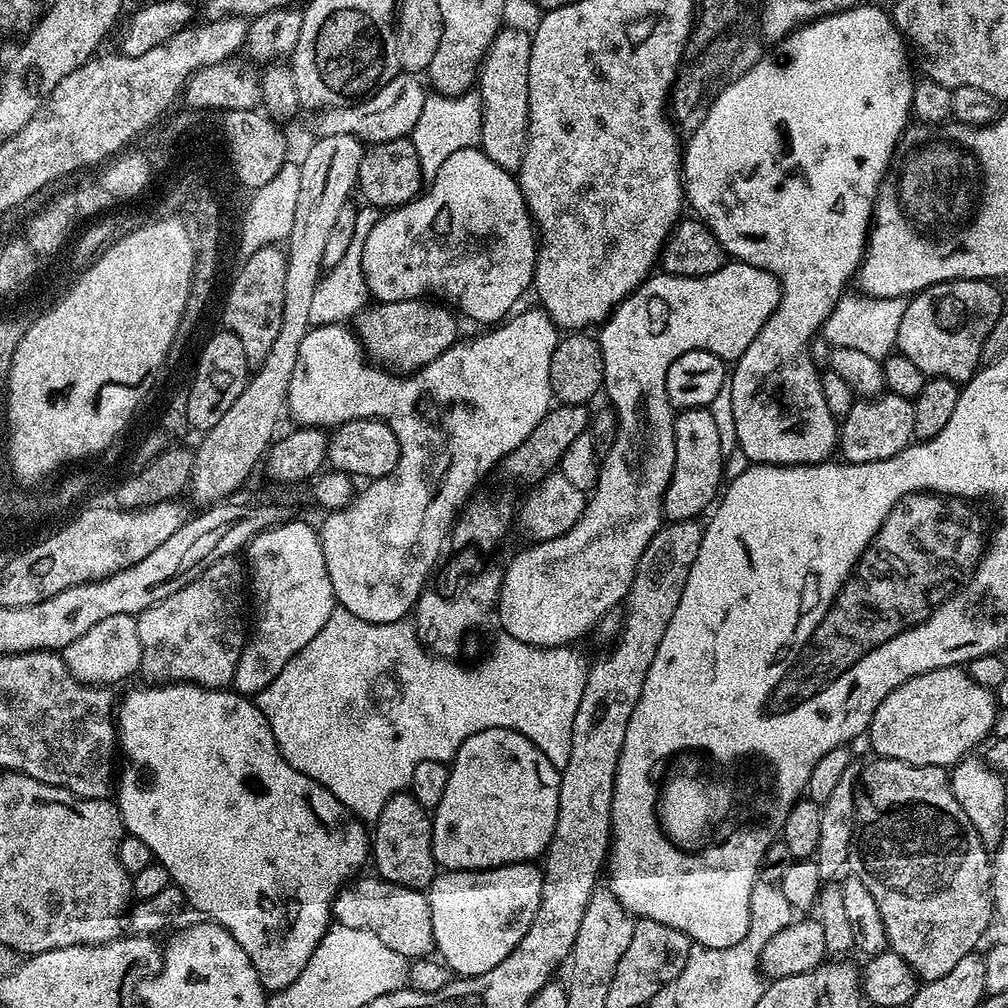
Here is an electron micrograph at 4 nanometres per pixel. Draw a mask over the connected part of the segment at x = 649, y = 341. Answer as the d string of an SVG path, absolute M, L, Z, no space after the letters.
M739 262L728 263L708 276L653 274L627 296L604 321L598 332L600 349L604 355L604 388L606 396L608 392L609 398L612 399L610 404L621 427L627 428L630 424L630 394L635 383L663 378L673 362L690 350L713 352L725 362L736 359L739 361L747 353L750 342L758 338L766 322L777 315L782 295L782 285L778 277L764 268L755 268Z

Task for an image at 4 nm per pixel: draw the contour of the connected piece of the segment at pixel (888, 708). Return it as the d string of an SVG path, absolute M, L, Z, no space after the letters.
M963 667L939 668L938 670L930 670L926 674L918 674L914 678L910 678L906 682L902 682L902 686L898 686L890 694L886 694L886 698L882 698L882 702L878 706L878 710L874 710L872 720L868 724L866 740L872 743L872 748L876 751L877 757L885 760L897 760L898 762L906 762L914 766L934 766L935 768L944 768L945 766L955 766L969 755L971 748L976 748L983 742L987 736L995 729L996 714L998 711L998 701L989 689L983 688L977 680L968 675Z

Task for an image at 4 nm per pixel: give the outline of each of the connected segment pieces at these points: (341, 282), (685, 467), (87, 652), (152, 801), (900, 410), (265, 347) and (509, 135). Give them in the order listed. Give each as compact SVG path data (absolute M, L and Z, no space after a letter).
M369 204L363 205L363 207L356 210L353 237L347 251L345 251L341 261L321 277L314 290L313 302L309 307L307 319L311 327L347 323L355 319L358 313L363 312L371 301L372 295L366 286L365 275L362 273L362 251L370 230L378 224L385 211Z
M686 408L675 413L672 421L674 470L664 495L664 515L669 521L696 520L699 512L708 503L711 505L721 491L726 447L720 441L720 424L710 413L708 408Z
M114 614L114 618L102 618L86 634L74 638L62 649L64 668L73 676L73 681L84 686L90 684L116 684L127 676L136 676L140 668L140 643L136 634L136 617Z
M165 684L163 686L143 686L144 688L136 688L133 692L128 692L124 696L124 701L120 704L120 744L124 747L124 752L128 755L128 760L136 768L141 768L142 771L148 775L148 781L141 786L136 792L136 800L124 800L120 804L120 816L124 819L124 824L128 827L127 831L131 835L140 839L151 852L151 859L155 861L159 867L163 868L169 881L176 887L180 888L185 901L190 905L193 904L198 911L201 912L201 917L207 918L213 924L221 924L224 929L230 933L238 942L238 946L245 954L248 955L248 961L252 963L252 969L256 973L256 978L260 983L261 988L265 993L275 994L281 992L286 986L290 986L290 982L294 982L294 978L298 978L298 974L306 966L306 962L310 958L310 954L314 952L318 942L322 939L325 932L330 927L332 899L334 899L341 888L349 883L357 875L359 870L370 856L370 836L369 833L364 833L365 825L361 821L353 818L348 809L342 807L336 799L329 792L325 791L320 784L316 784L308 776L301 775L300 772L294 771L285 761L280 757L280 753L276 751L276 743L273 742L268 731L268 723L264 721L264 717L260 715L259 708L251 699L245 698L232 690L211 690L199 688L196 685L188 684Z
M881 394L875 399L857 399L850 414L838 428L838 452L847 463L865 464L894 458L914 440L914 403L911 400Z
M269 246L254 250L250 260L244 266L240 279L228 299L227 322L243 340L248 357L261 357L263 360L278 336L278 326L282 318L282 290L286 290L285 249L280 246Z
M501 29L491 44L477 77L478 95L483 110L480 148L488 160L514 172L524 160L529 112L529 64L532 39L523 30Z

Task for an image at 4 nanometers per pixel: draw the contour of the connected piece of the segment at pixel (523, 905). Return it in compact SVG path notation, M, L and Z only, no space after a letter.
M532 862L475 872L441 871L426 892L439 959L457 977L494 970L530 930L544 900L543 889L543 871Z

